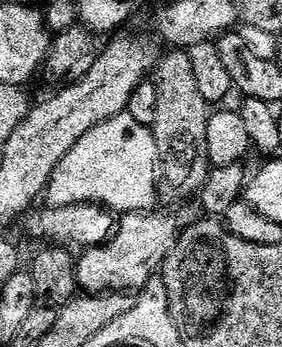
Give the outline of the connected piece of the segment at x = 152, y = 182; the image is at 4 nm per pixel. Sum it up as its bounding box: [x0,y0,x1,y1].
[47,113,159,213]

